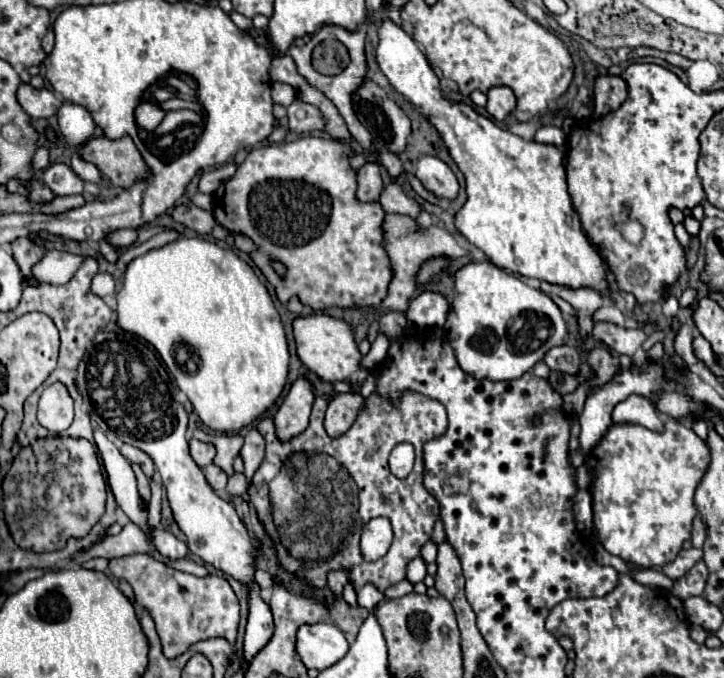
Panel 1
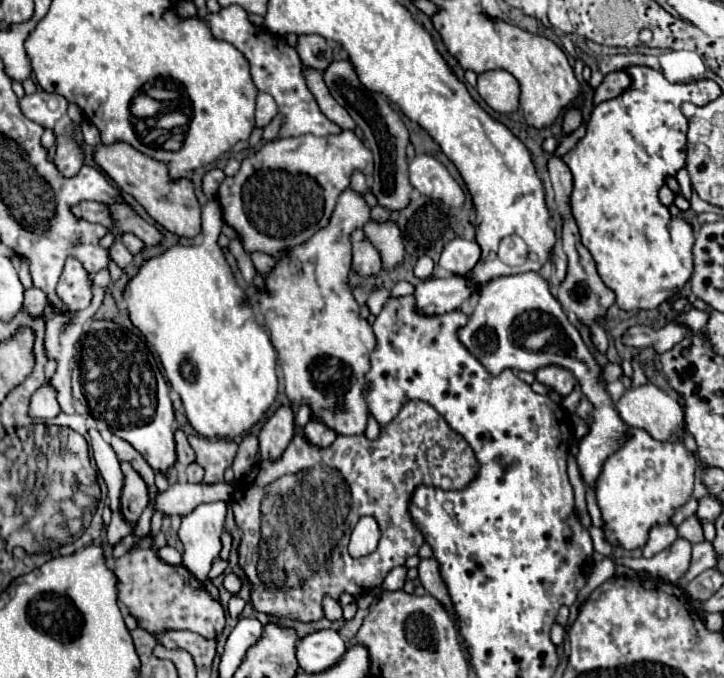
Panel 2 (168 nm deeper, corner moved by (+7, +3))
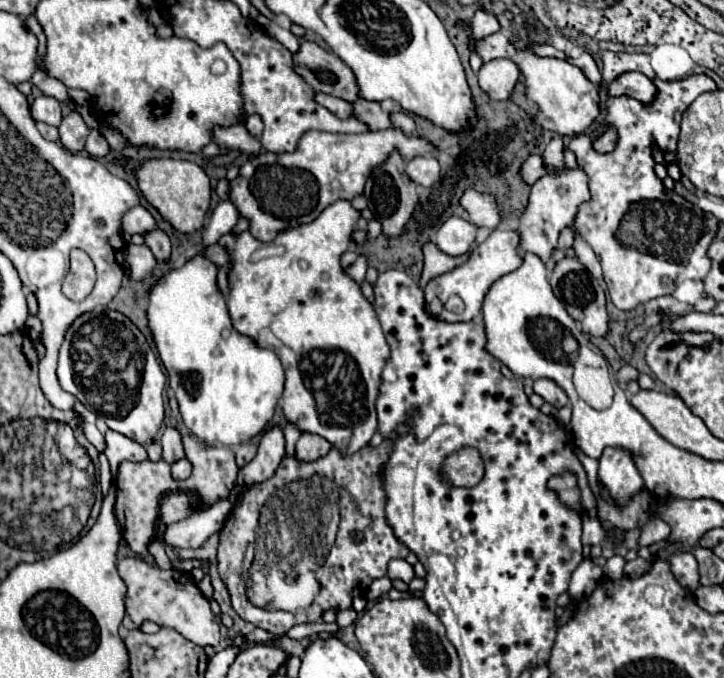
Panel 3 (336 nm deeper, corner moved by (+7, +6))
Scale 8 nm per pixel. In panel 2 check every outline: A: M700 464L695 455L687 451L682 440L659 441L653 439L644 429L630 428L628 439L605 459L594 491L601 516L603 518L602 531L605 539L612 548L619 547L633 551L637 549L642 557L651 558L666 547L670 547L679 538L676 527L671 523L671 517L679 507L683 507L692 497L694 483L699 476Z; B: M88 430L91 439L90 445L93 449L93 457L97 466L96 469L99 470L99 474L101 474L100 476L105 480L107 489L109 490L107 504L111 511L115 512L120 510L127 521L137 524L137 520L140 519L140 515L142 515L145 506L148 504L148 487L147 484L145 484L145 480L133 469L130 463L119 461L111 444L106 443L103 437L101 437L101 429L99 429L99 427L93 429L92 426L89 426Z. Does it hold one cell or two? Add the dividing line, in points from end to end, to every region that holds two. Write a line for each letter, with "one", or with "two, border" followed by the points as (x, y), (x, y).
A: two, border (669, 524), (657, 524), (649, 532), (648, 539), (640, 552)
B: two, border (120, 462), (119, 468), (123, 476), (119, 500), (120, 509)

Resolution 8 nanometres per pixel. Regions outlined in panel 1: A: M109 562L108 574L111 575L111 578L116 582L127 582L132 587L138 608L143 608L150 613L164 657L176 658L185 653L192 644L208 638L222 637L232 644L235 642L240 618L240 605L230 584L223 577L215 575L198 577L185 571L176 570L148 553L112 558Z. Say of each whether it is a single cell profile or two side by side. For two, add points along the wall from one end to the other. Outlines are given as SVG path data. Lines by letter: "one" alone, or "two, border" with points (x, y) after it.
A: one

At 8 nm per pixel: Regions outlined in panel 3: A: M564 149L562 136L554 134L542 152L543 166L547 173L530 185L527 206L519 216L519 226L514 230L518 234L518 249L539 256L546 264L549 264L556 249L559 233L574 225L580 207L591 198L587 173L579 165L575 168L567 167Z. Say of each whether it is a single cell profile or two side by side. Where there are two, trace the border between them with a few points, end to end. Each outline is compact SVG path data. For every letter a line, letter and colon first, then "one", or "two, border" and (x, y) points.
A: one

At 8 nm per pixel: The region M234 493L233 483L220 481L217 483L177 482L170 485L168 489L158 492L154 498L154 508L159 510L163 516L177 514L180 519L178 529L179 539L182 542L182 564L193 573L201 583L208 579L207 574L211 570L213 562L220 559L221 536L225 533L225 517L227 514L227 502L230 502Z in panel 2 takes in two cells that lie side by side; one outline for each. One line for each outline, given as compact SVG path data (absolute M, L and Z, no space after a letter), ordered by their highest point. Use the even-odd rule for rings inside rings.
M224 480L211 484L177 482L165 491L158 492L154 498L154 508L159 510L163 516L177 514L183 518L202 504L215 501L230 502L233 493L233 483L227 483Z
M215 501L214 503L202 504L195 507L191 513L180 519L178 529L179 539L182 542L184 551L182 552L182 564L193 573L201 583L208 579L207 574L211 570L213 562L220 559L221 536L225 533L225 517L228 506L226 502Z

